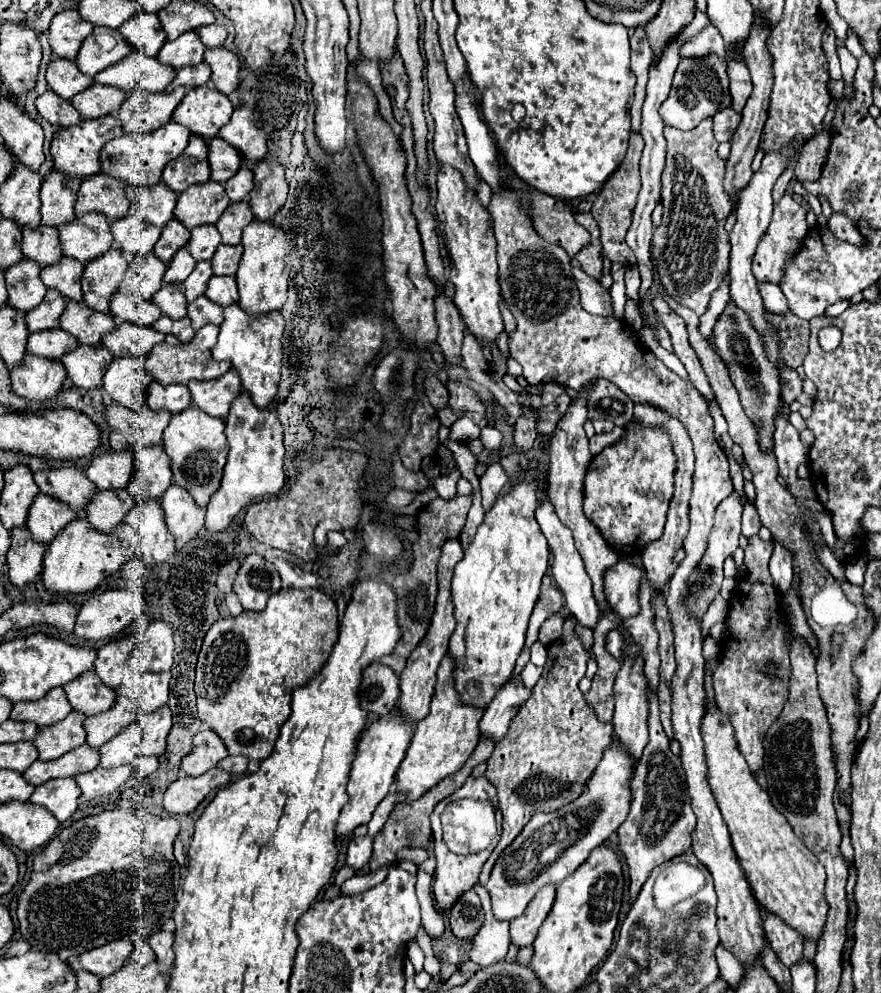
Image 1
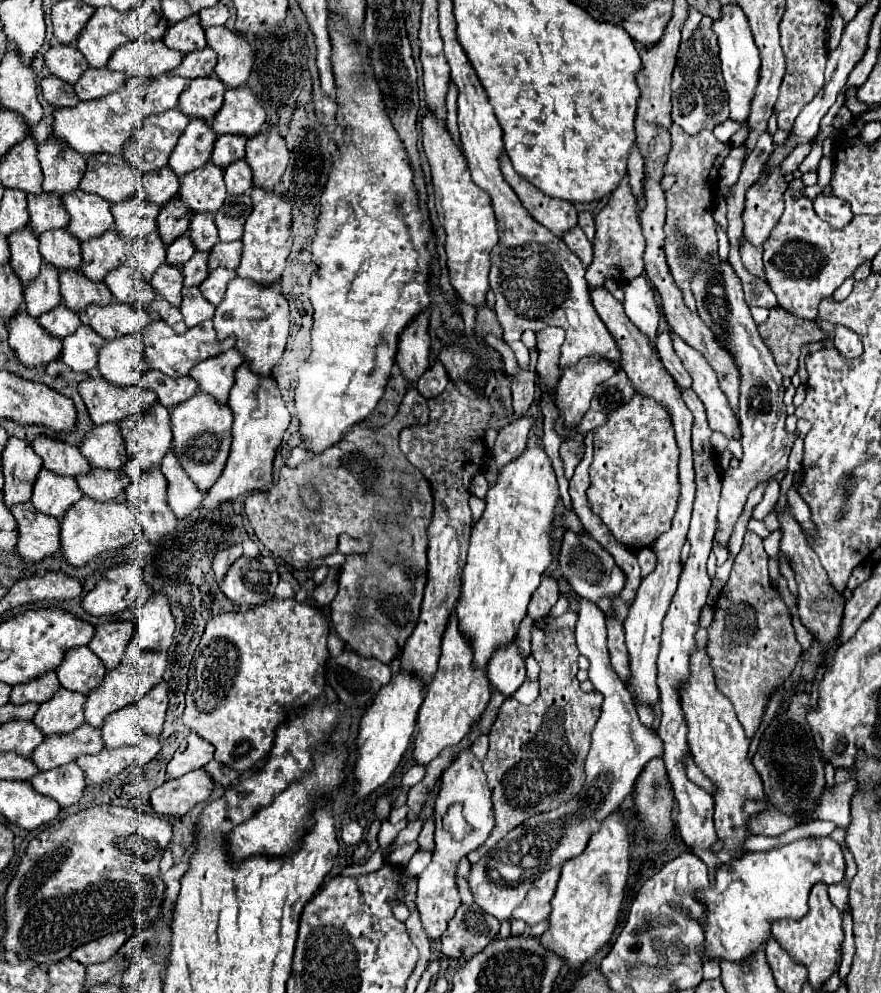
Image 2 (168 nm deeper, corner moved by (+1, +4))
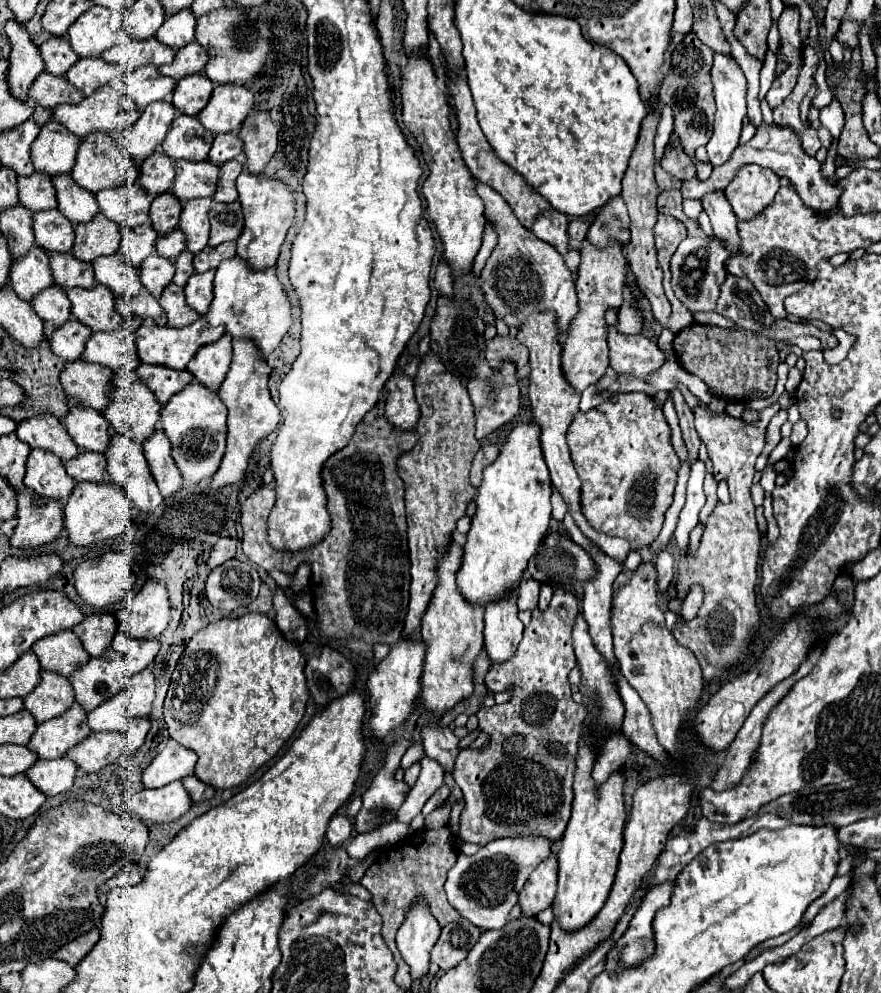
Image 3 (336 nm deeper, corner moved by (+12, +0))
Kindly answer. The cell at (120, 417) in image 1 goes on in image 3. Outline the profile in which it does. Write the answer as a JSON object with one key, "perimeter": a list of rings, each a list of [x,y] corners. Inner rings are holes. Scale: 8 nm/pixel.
{"perimeter":[[[81,358],[67,362],[61,372],[61,384],[67,396],[99,412],[109,404],[109,382],[109,368],[103,368],[101,364],[91,364]]]}

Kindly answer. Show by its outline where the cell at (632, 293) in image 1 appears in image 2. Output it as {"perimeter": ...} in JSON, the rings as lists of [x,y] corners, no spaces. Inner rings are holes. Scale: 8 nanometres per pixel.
{"perimeter":[[[636,276],[634,280],[626,280],[626,282],[624,282],[624,296],[626,296],[626,298],[624,298],[624,310],[626,310],[628,318],[638,326],[640,332],[644,332],[644,334],[648,336],[648,340],[650,340],[652,346],[654,346],[660,316],[658,316],[658,306],[656,306],[654,292],[652,292],[652,288],[648,286],[646,278],[644,278],[644,276]]]}

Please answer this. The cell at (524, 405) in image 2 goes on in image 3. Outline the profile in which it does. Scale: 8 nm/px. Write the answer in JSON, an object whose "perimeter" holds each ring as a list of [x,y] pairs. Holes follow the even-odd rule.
{"perimeter":[[[495,336],[487,342],[487,362],[491,368],[497,368],[503,360],[513,360],[517,368],[523,368],[529,362],[527,348],[513,336]]]}

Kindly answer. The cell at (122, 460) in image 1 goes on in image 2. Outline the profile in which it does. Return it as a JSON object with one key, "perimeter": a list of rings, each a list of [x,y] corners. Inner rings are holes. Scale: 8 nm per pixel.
{"perimeter":[[[102,424],[86,436],[84,444],[80,446],[82,456],[90,462],[92,468],[102,470],[122,470],[128,462],[126,446],[120,436],[118,424]]]}

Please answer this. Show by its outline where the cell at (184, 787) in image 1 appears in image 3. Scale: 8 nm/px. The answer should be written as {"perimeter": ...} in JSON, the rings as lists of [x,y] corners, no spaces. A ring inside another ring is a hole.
{"perimeter":[[[171,782],[157,790],[141,790],[133,794],[127,802],[129,812],[139,816],[141,820],[149,820],[155,824],[169,824],[185,814],[191,806],[191,798],[183,784]]]}

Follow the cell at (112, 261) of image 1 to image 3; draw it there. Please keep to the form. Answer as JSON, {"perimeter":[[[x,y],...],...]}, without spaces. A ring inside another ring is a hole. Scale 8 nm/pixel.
{"perimeter":[[[101,212],[91,222],[75,224],[75,244],[71,254],[79,260],[95,260],[99,256],[109,256],[119,248],[121,228],[107,220]]]}

